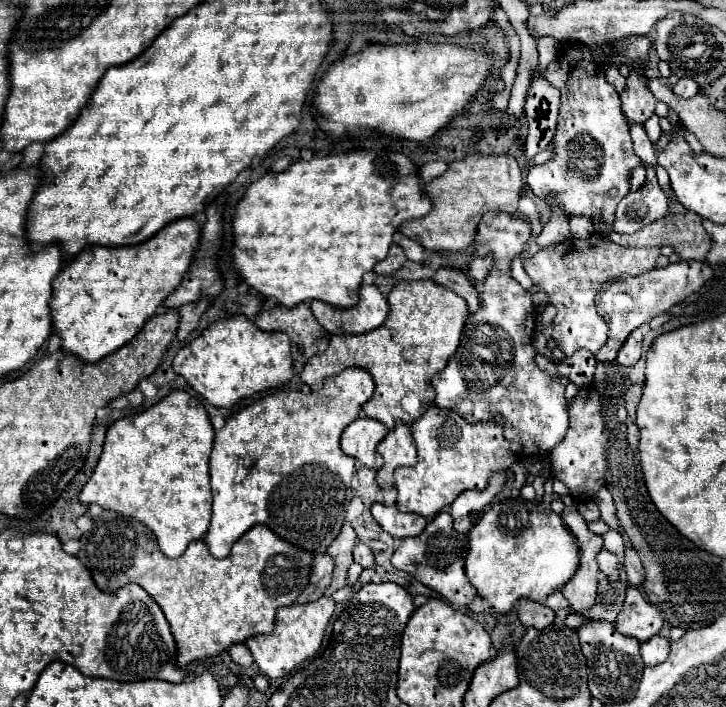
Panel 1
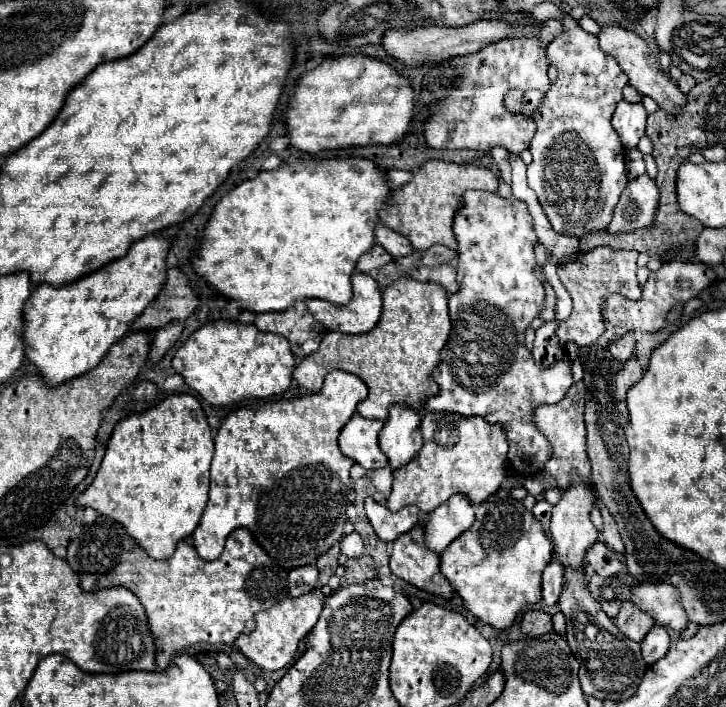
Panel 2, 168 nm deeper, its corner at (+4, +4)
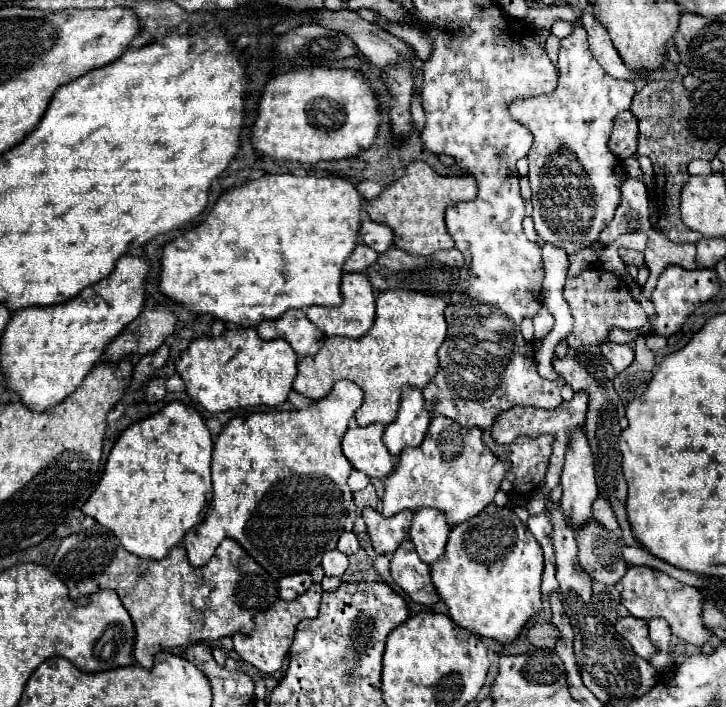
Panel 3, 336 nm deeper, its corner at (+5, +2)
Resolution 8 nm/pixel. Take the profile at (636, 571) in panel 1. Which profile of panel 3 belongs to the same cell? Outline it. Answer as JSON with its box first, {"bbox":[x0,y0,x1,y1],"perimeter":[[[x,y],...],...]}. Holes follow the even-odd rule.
{"bbox":[592,495,618,531],"perimeter":[[[598,495],[596,501],[592,503],[592,513],[594,513],[594,517],[596,517],[604,527],[610,527],[610,531],[616,531],[616,529],[618,529],[616,515],[614,515],[608,499],[604,499],[602,495]]]}

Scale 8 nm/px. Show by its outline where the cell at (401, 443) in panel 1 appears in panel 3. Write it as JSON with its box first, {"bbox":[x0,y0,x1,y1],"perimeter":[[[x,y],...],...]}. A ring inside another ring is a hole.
{"bbox":[384,385,430,455],"perimeter":[[[410,385],[402,387],[400,411],[394,423],[386,427],[384,443],[392,455],[398,455],[404,447],[418,447],[428,433],[430,413],[424,409],[422,391]]]}

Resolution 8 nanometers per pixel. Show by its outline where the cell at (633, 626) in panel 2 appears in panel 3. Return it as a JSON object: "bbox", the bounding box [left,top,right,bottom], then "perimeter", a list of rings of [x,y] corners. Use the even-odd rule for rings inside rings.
{"bbox":[614,615,656,661],"perimeter":[[[632,615],[620,617],[614,627],[622,637],[626,637],[630,641],[636,655],[640,655],[646,661],[656,655],[656,647],[652,645],[652,641],[648,637],[648,625],[644,619],[636,619]]]}

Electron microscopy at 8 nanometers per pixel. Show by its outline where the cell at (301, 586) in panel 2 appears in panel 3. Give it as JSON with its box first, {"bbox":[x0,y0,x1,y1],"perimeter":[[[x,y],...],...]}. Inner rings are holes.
{"bbox":[278,573,312,601],"perimeter":[[[296,573],[296,575],[288,575],[284,579],[280,579],[278,583],[278,595],[284,601],[292,601],[298,595],[302,595],[308,587],[312,585],[312,577],[310,573]]]}

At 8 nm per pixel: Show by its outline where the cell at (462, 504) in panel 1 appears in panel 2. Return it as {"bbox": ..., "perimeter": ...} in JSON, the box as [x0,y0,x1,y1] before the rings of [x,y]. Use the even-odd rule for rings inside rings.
{"bbox":[425,493,475,553],"perimeter":[[[463,493],[453,495],[447,503],[439,505],[437,511],[427,515],[425,523],[425,543],[429,549],[443,553],[447,545],[467,531],[475,523],[475,503]]]}

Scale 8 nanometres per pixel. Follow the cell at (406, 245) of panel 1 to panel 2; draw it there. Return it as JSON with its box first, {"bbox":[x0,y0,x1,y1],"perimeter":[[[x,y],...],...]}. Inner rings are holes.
{"bbox":[375,223,415,257],"perimeter":[[[379,223],[377,229],[375,229],[375,239],[377,239],[377,243],[383,245],[393,257],[403,257],[403,255],[409,255],[409,253],[415,251],[413,245],[409,243],[409,239],[407,239],[405,235],[401,235],[401,233],[397,233],[397,231],[381,225],[381,223]]]}

